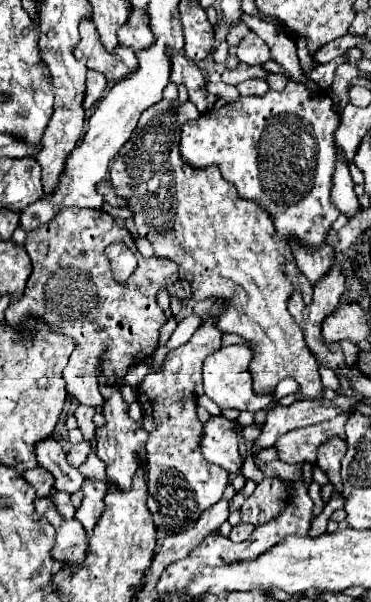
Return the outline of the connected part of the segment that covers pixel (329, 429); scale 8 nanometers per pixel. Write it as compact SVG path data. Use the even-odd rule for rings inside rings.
M340 413L336 419L332 419L330 423L324 425L324 441L326 441L328 437L346 439L346 437L344 437L344 425L346 425L346 421L348 421L348 415L352 415L352 413Z

